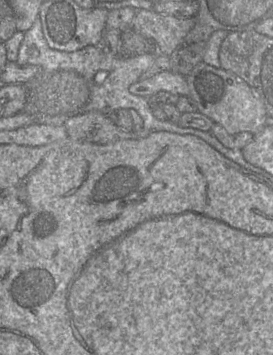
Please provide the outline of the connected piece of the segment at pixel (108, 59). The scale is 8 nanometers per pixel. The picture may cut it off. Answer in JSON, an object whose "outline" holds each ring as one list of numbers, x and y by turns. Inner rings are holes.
{"outline":[[37,17,32,27,24,33,16,61,19,65,33,64,40,67,40,72,24,84,26,102,22,111,30,115,34,123,60,126,64,125,65,121,71,117,93,110,108,115,121,108,134,109,144,121,142,130,150,132,164,130,195,135,205,140,225,157,235,160,241,165,250,166,251,164,244,159,241,150,225,147,211,132,182,127,169,120,157,119,152,112,148,98,130,92,130,86,140,81,141,75,151,68,156,57,154,54,143,54,122,58,106,54,100,46,87,46,73,52,52,49,44,37,41,18],[31,47,39,50,37,57,32,57,29,54]]}

